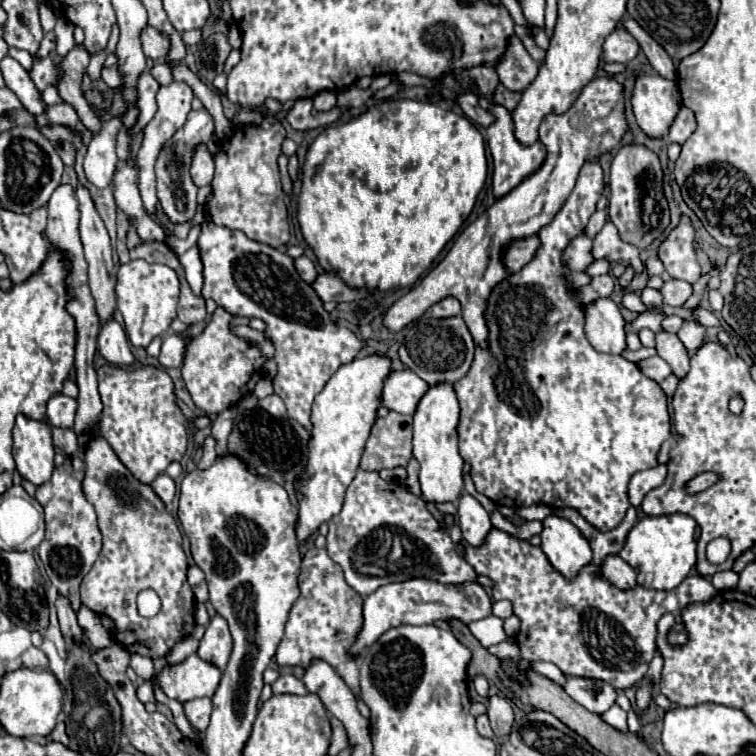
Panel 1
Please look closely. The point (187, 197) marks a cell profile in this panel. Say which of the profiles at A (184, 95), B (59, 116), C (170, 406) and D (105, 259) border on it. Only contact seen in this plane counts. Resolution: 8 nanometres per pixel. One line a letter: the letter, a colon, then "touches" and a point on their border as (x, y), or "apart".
A: touches (157, 158)
B: apart
C: apart
D: apart

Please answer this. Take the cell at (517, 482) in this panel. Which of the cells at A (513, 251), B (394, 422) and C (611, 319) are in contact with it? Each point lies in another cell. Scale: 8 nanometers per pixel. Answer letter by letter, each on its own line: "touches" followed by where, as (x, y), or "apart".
A: touches (532, 259)
B: apart
C: touches (588, 339)

